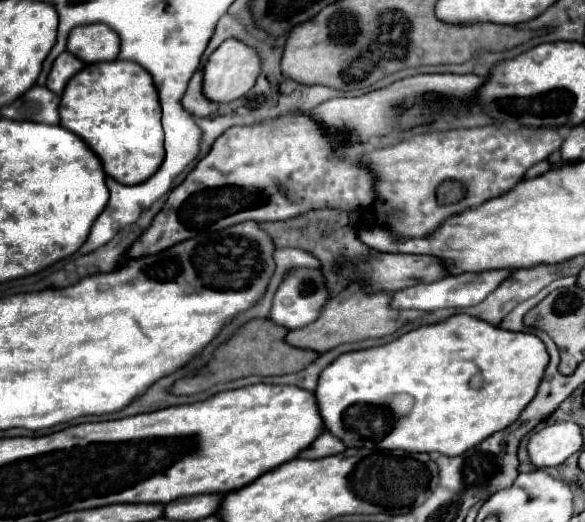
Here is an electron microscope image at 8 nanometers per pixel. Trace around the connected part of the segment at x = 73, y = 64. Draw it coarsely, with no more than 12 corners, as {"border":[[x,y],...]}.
{"border":[[69,51],[55,59],[47,87],[61,95],[83,61]]}

